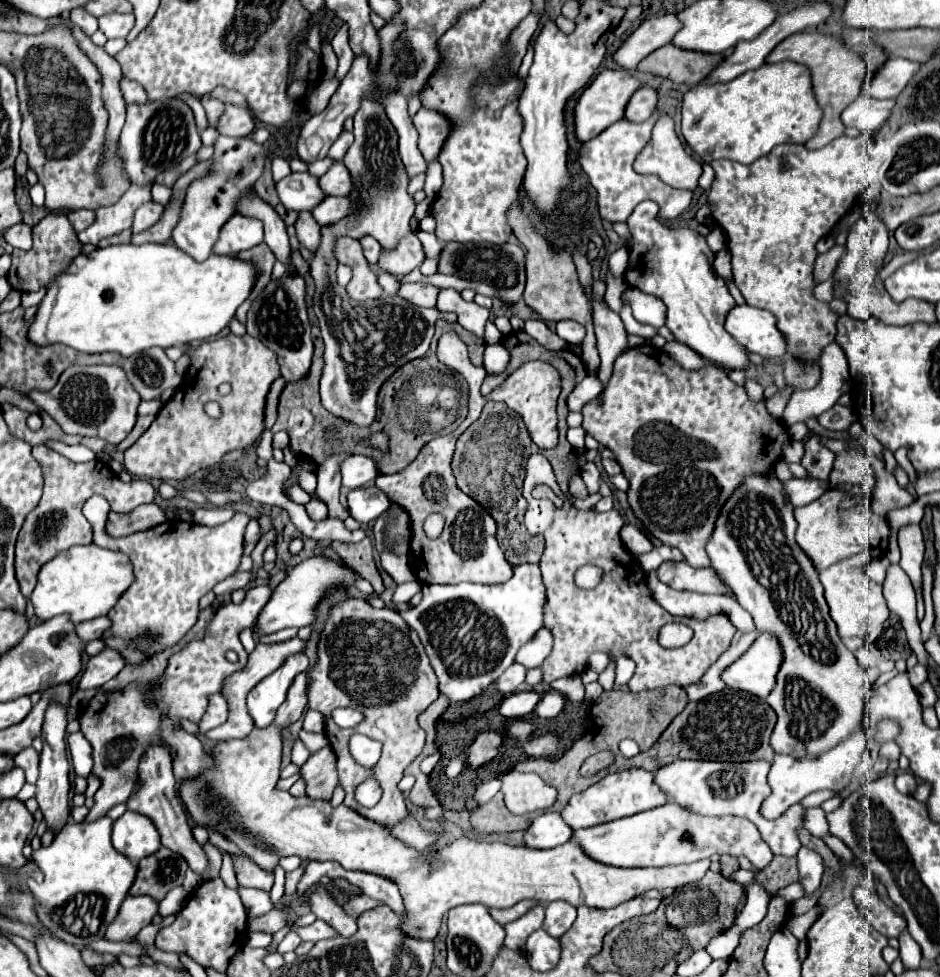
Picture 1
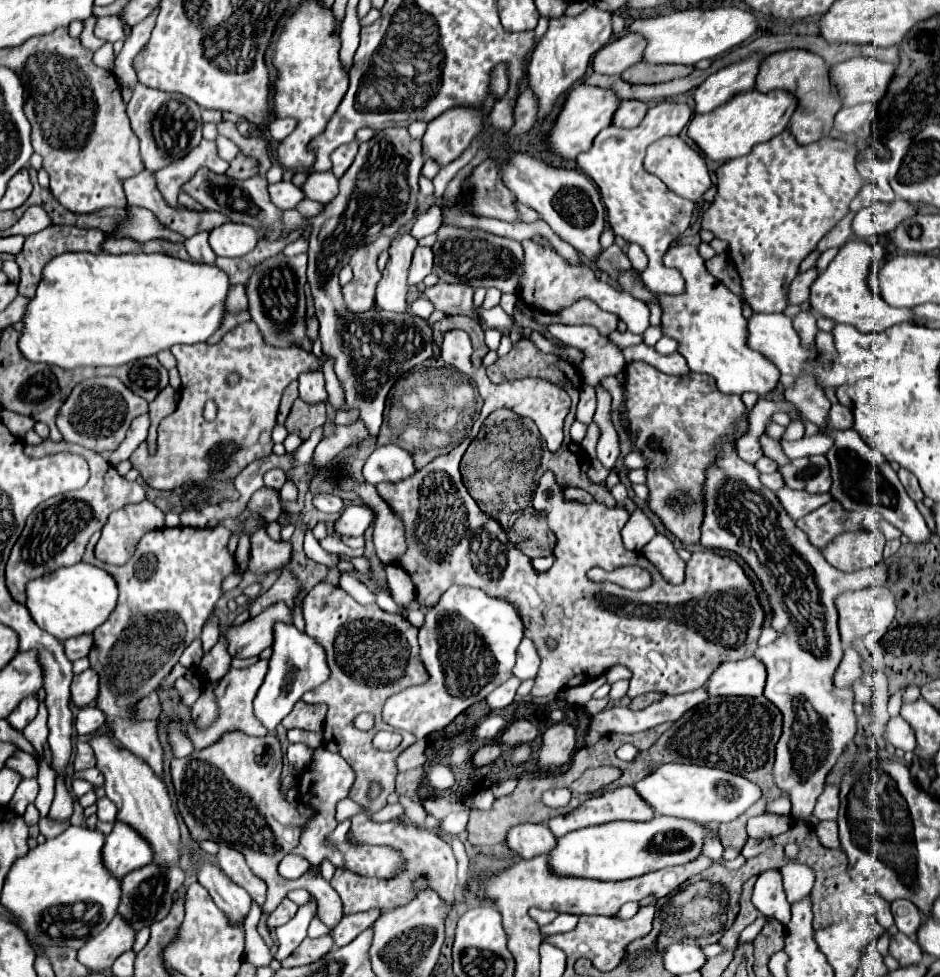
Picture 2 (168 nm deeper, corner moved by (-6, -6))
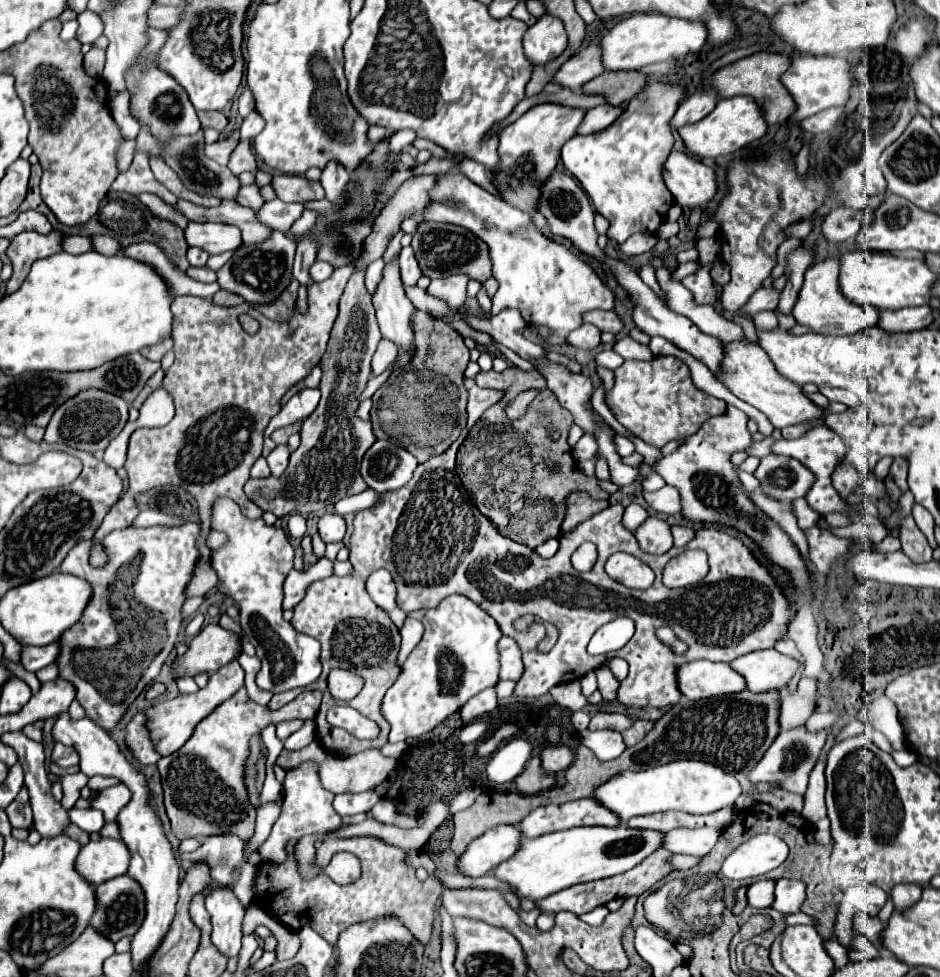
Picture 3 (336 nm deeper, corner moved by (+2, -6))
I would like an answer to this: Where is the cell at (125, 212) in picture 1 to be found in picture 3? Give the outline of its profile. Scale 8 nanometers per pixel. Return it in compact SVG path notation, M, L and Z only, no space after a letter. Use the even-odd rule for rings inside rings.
M232 134L232 136L216 142L216 144L208 144L208 146L206 146L206 156L208 156L208 158L214 158L218 164L226 166L228 160L230 160L230 154L232 154L234 148L236 148L236 144L238 144L238 136Z

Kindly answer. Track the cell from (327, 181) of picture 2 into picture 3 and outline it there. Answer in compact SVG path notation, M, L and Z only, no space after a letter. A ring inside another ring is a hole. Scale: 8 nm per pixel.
M274 174L272 176L272 188L276 192L276 198L282 202L310 202L310 200L322 200L324 190L320 182L306 182L304 176L290 176L290 174Z

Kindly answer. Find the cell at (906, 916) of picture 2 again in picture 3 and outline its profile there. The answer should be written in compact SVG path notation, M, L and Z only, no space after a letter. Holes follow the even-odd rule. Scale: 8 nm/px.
M898 884L890 892L890 896L894 900L894 906L900 908L900 910L918 902L920 894L922 894L922 886L918 886L918 884Z

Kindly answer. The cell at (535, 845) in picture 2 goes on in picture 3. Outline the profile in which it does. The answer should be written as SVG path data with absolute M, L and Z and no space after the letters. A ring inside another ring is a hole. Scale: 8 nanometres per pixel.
M496 826L482 836L474 838L464 850L462 856L456 860L456 868L460 874L478 878L486 876L494 866L510 858L520 846L520 830L518 826Z

